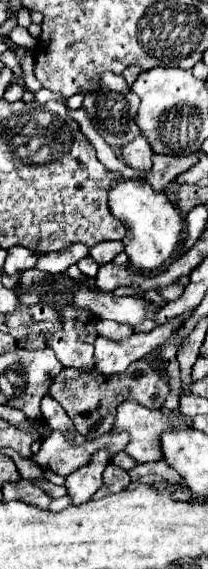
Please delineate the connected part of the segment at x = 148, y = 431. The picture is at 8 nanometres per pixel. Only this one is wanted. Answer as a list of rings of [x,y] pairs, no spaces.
[[[125,401],[117,407],[117,427],[129,431],[131,441],[125,453],[139,463],[161,461],[161,435],[173,427],[171,419],[161,409],[147,409],[137,401]]]

